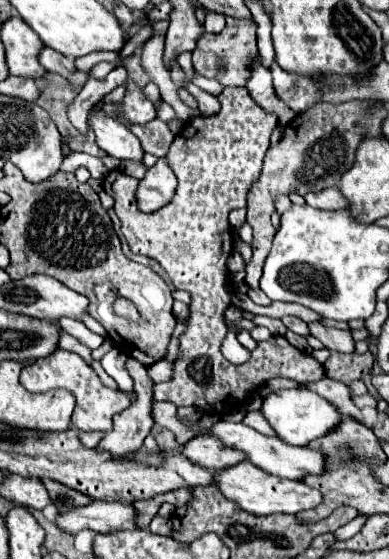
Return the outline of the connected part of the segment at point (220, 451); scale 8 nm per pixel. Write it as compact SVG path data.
M199 435L191 439L183 447L183 455L201 467L207 467L209 471L227 469L247 459L243 457L243 453L239 453L237 449L227 449L227 445L223 445L217 437L211 437L211 435Z

